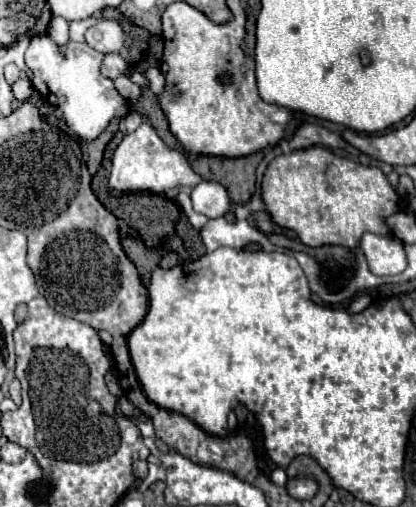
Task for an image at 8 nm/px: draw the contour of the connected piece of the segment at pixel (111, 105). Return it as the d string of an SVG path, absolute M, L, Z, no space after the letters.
M32 37L26 51L26 65L32 69L34 89L64 115L66 125L84 141L94 141L114 117L128 113L128 101L116 91L114 83L100 73L104 55L86 47L86 43L70 43L66 53L60 55L58 47L52 45L50 37Z

